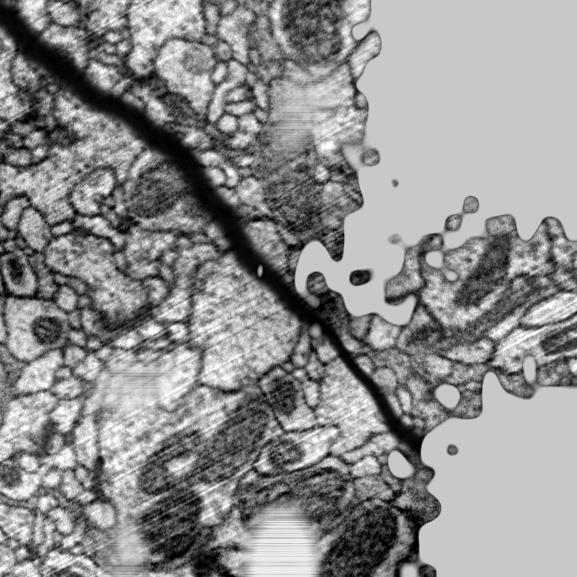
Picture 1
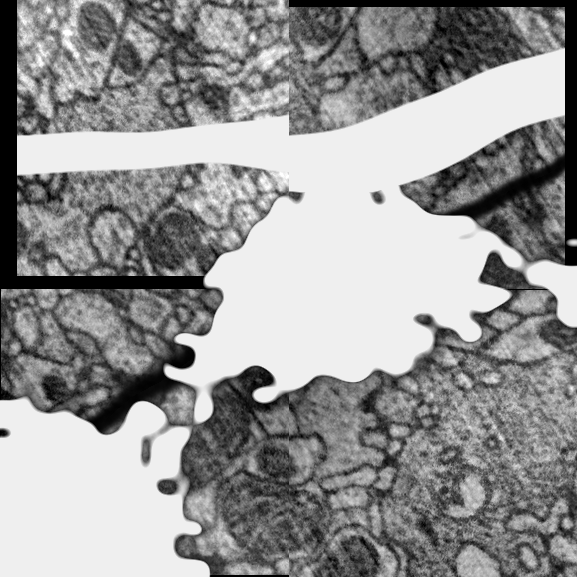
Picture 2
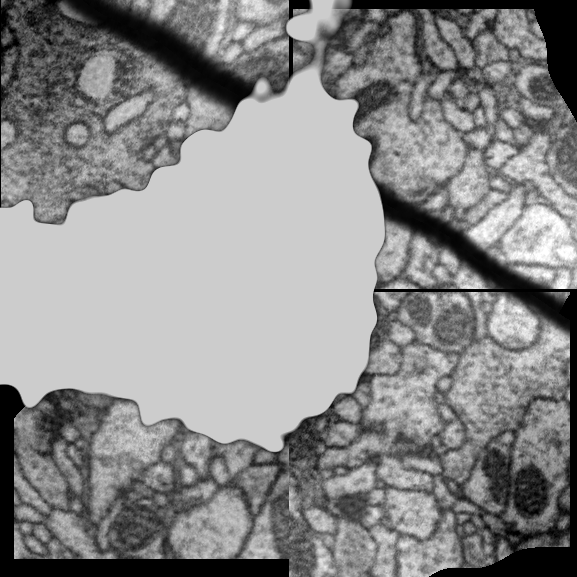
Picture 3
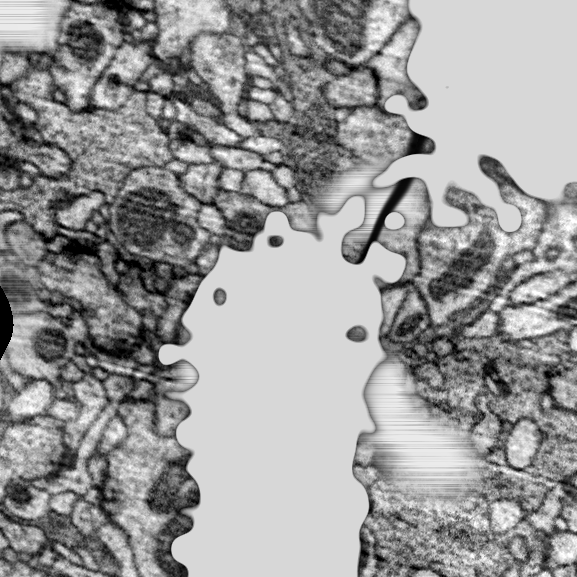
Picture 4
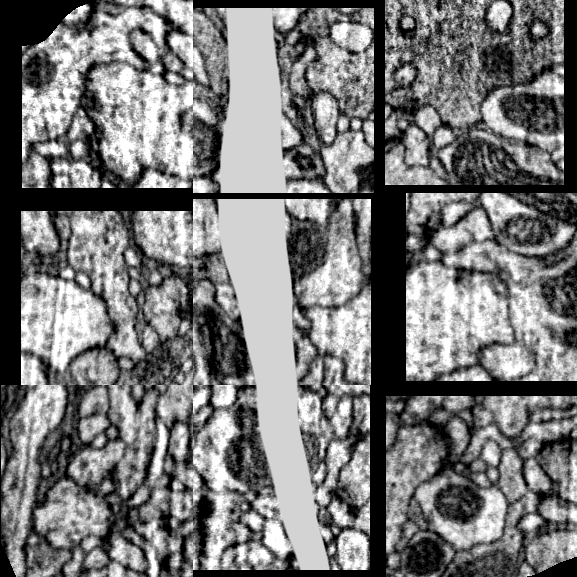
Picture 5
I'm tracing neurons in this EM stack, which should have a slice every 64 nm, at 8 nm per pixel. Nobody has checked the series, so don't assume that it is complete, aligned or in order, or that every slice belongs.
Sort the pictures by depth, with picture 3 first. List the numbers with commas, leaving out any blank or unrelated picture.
3, 2, 1, 4, 5

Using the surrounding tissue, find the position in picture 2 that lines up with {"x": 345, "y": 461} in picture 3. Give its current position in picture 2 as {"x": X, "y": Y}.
{"x": 277, "y": 73}

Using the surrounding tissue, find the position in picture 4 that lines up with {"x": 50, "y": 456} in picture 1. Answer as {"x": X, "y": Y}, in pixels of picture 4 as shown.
{"x": 61, "y": 476}

